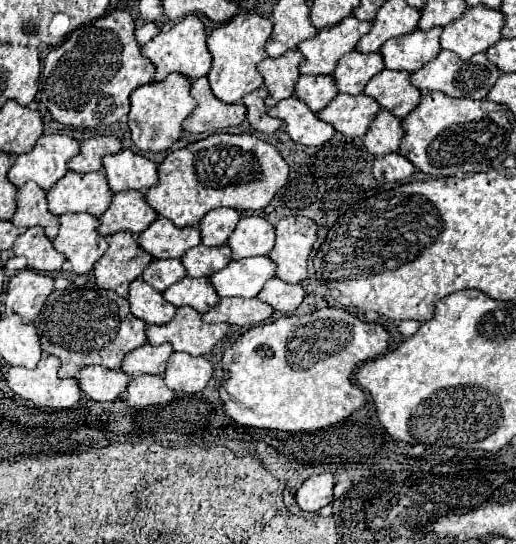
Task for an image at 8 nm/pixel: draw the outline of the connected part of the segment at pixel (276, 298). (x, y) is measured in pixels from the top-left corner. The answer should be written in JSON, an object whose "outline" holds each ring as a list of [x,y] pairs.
{"outline":[[[279,278],[269,280],[265,284],[265,288],[261,288],[261,292],[257,294],[257,298],[261,302],[271,304],[273,310],[279,310],[283,314],[293,312],[301,304],[303,296],[305,296],[305,292],[303,292],[303,288],[299,284],[293,286],[293,284],[287,284],[283,280],[279,280]]]}

